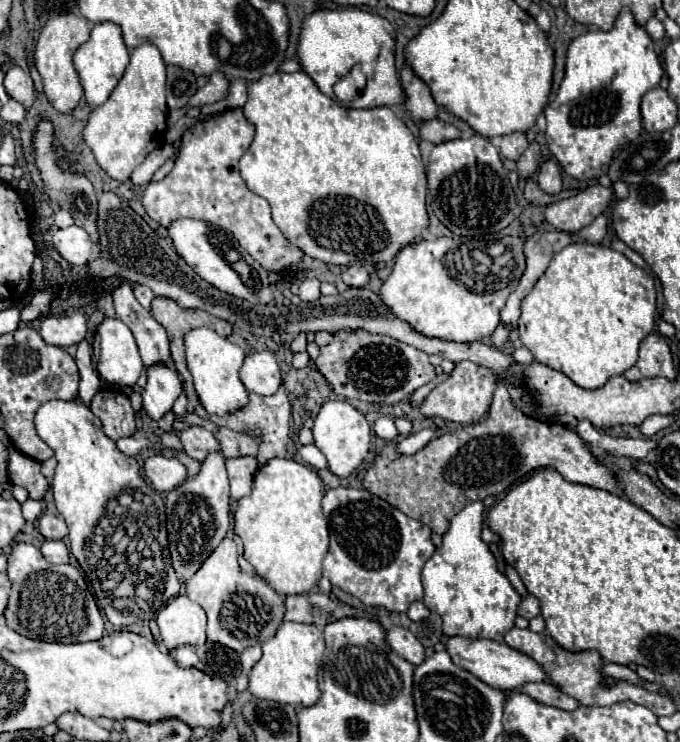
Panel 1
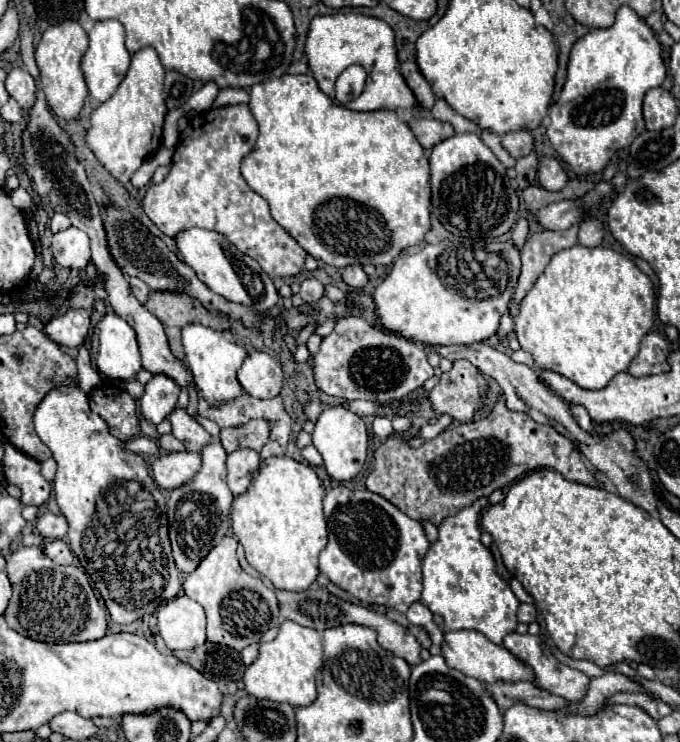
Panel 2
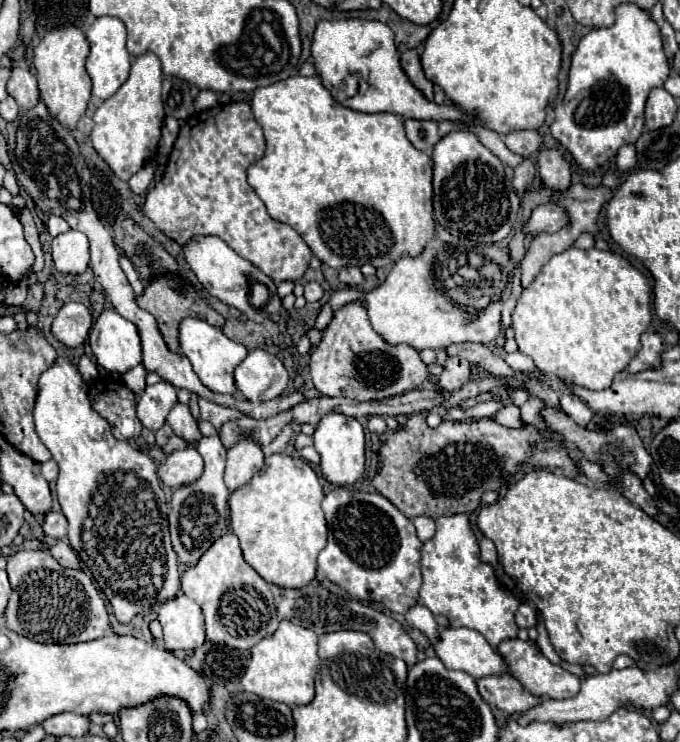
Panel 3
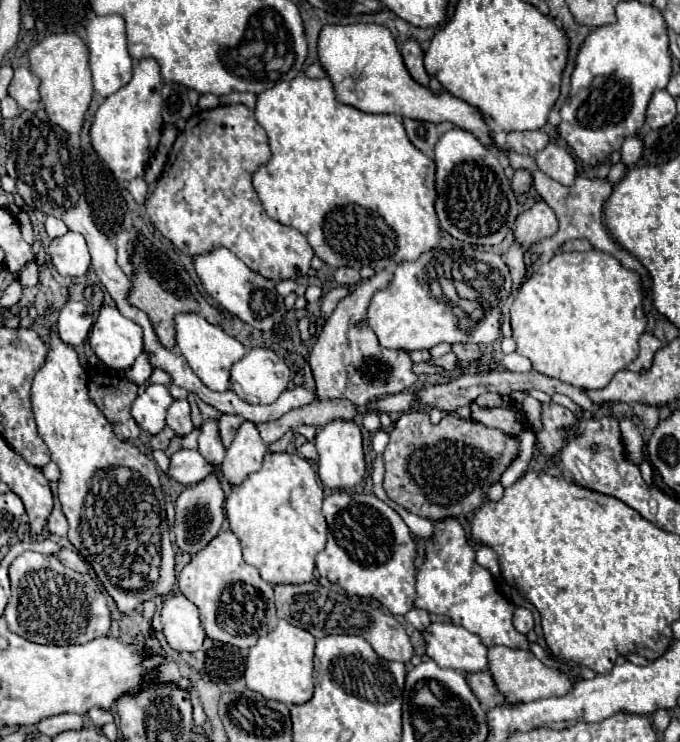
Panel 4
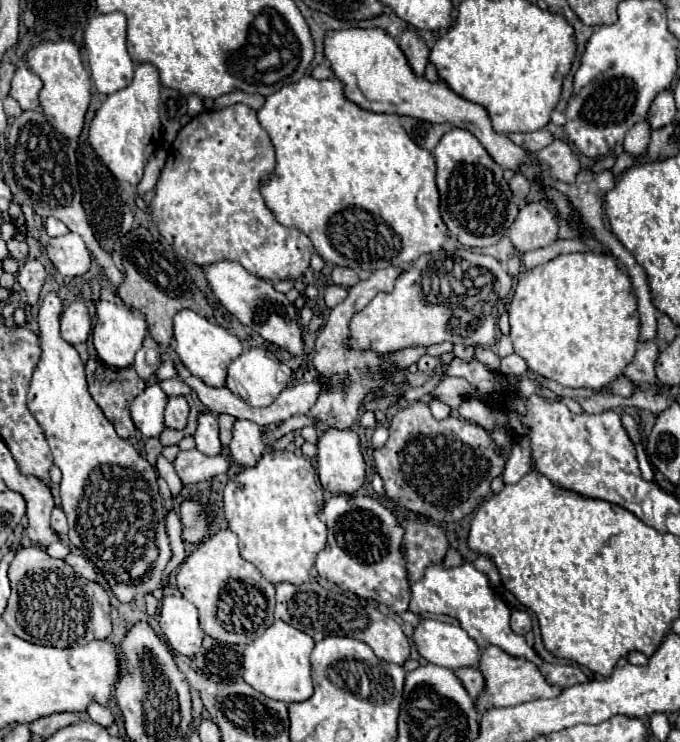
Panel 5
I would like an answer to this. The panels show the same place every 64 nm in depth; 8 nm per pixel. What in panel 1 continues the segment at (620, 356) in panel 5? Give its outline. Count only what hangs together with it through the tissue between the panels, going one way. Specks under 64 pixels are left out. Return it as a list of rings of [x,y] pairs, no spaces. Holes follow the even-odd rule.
[[[574,242],[570,246],[566,246],[564,250],[560,250],[558,254],[554,254],[550,266],[546,268],[546,272],[540,276],[540,280],[536,282],[536,286],[532,288],[532,292],[522,300],[522,316],[518,320],[518,332],[520,332],[520,340],[522,344],[532,352],[534,360],[556,368],[558,372],[564,372],[574,384],[580,384],[580,388],[600,388],[604,386],[612,376],[616,374],[624,374],[628,368],[634,366],[636,356],[638,356],[638,346],[644,340],[644,336],[648,336],[654,330],[656,324],[656,286],[650,274],[646,274],[642,268],[634,266],[624,254],[606,248],[602,244],[586,244],[586,242]]]

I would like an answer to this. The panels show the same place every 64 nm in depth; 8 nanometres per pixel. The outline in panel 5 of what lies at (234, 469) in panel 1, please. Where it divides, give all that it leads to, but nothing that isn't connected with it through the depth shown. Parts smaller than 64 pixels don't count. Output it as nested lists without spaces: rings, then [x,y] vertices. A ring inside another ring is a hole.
[[[236,420],[234,422],[234,436],[228,446],[230,456],[236,464],[250,468],[262,456],[266,444],[260,436],[260,426],[250,420]]]

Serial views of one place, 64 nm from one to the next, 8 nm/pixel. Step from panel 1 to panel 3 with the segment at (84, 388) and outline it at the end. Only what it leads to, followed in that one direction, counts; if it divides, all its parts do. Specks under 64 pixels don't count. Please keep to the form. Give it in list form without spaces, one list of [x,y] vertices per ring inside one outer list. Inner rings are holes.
[[[82,356],[82,358],[80,358],[80,362],[78,362],[78,370],[80,370],[80,374],[84,376],[86,382],[90,382],[90,380],[94,380],[94,378],[98,376],[96,364],[92,364],[88,356]]]

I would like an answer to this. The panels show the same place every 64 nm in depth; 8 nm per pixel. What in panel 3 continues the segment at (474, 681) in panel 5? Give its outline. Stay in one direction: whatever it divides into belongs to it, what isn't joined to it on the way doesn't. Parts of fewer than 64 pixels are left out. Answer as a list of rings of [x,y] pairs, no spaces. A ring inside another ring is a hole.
[[[484,676],[476,680],[480,696],[498,710],[504,712],[524,712],[536,704],[542,702],[542,698],[536,698],[520,688],[516,680],[510,676]]]

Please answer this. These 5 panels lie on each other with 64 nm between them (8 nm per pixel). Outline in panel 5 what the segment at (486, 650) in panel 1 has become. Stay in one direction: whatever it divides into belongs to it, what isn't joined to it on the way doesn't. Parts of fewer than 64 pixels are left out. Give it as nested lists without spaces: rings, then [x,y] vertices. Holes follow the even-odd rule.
[[[422,620],[414,626],[408,640],[416,646],[418,654],[430,664],[442,668],[462,668],[478,666],[480,648],[476,642],[460,628],[438,620]]]

